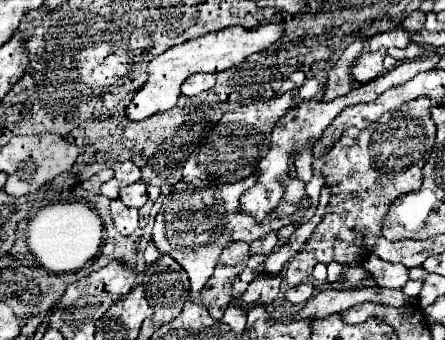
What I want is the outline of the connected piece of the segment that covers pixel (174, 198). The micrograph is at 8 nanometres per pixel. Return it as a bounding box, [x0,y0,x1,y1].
[152,175,302,299]

